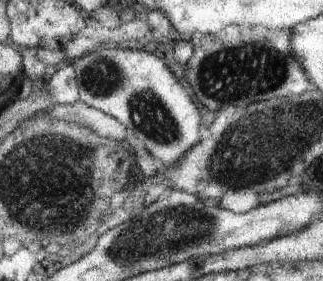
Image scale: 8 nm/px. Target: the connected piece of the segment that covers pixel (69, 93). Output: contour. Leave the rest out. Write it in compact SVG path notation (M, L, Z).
M71 63L56 67L46 85L56 105L77 104L81 101L76 68Z

